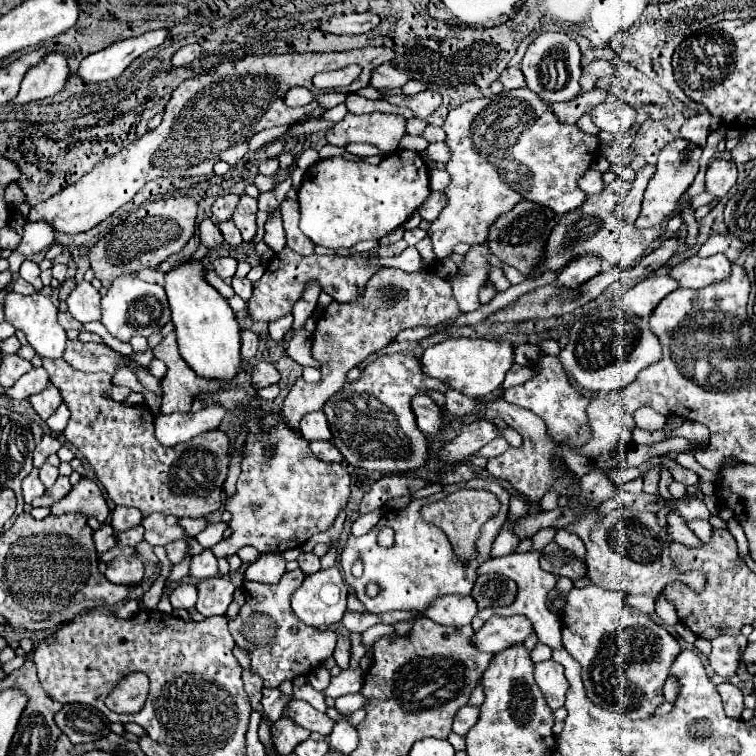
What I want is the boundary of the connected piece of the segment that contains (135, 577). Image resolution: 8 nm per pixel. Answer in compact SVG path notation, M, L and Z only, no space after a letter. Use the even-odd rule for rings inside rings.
M137 555L115 557L107 565L105 577L117 585L137 585L143 579L143 561Z

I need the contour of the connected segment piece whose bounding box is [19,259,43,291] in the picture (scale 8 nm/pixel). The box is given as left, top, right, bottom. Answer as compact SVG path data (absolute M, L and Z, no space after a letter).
M23 261L23 265L21 265L21 269L19 269L19 275L25 279L25 281L29 281L33 287L35 287L35 291L41 291L43 289L43 281L39 279L39 267L37 267L37 263L33 263L33 261Z

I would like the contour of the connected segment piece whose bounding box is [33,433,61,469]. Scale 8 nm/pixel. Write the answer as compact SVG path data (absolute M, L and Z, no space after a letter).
M45 433L41 443L37 445L35 453L33 453L33 467L41 467L45 463L45 459L51 455L51 453L57 453L61 449L61 443L51 435L51 433Z

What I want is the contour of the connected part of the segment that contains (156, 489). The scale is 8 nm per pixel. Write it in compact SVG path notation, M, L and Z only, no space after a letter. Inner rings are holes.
M43 359L51 383L61 391L63 403L71 411L71 419L65 427L65 439L83 455L87 465L93 469L97 481L105 487L109 499L115 505L129 505L139 509L145 517L151 513L167 513L175 517L205 517L221 507L221 487L227 477L229 465L229 439L223 431L215 429L203 437L195 437L189 445L177 445L175 449L163 449L153 435L153 419L147 417L147 405L125 405L107 397L107 391L113 387L109 373L83 373L67 365L63 359L47 361Z

